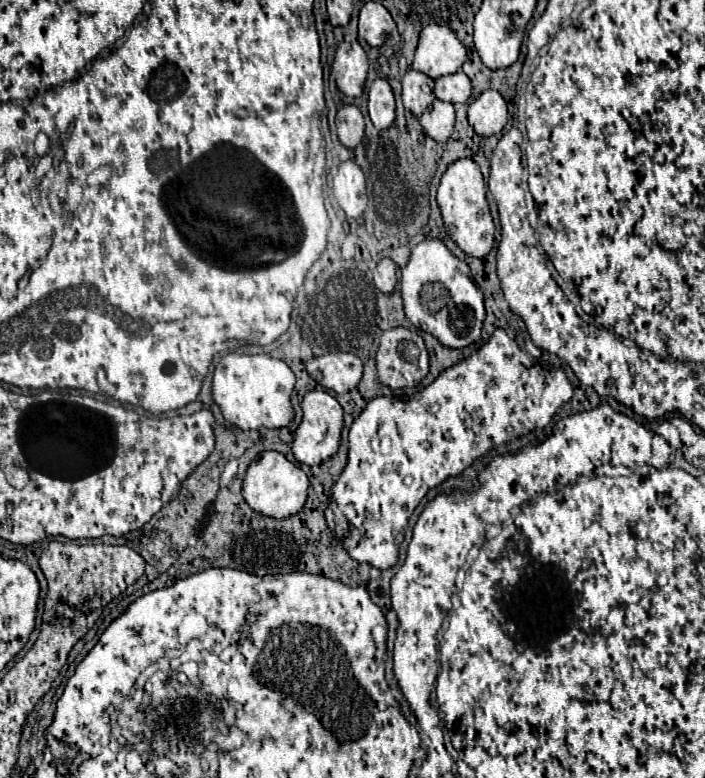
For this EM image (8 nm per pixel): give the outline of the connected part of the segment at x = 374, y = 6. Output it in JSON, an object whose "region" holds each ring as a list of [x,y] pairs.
{"region":[[[368,1],[360,9],[358,33],[370,47],[380,47],[386,41],[386,37],[394,31],[394,27],[396,23],[382,3]]]}

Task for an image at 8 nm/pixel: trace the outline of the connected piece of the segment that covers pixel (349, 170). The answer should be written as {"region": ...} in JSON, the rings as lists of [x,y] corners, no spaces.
{"region":[[[344,161],[340,165],[336,177],[332,179],[332,191],[338,205],[348,217],[358,219],[364,215],[364,209],[368,203],[366,177],[354,161]]]}

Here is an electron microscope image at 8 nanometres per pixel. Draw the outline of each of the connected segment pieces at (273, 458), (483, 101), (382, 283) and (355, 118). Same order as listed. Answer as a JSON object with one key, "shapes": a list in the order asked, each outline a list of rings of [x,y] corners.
{"shapes":[[[[264,451],[260,457],[256,457],[244,477],[244,487],[242,487],[242,495],[246,499],[246,503],[256,511],[262,513],[266,517],[274,517],[274,519],[284,519],[284,517],[292,517],[296,515],[308,497],[308,477],[306,473],[290,463],[282,453],[278,451]]],[[[486,89],[468,109],[468,121],[474,127],[474,131],[482,137],[500,135],[506,121],[508,121],[508,109],[502,95],[494,89]]],[[[382,259],[374,271],[374,285],[382,293],[392,293],[396,287],[396,265],[392,259]]],[[[344,105],[336,115],[336,127],[340,143],[354,149],[364,137],[364,115],[356,105]]]]}

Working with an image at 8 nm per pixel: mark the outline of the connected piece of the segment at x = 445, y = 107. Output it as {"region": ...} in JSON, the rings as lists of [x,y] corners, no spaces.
{"region":[[[436,99],[420,119],[424,131],[438,143],[448,141],[450,133],[454,131],[454,105]]]}

